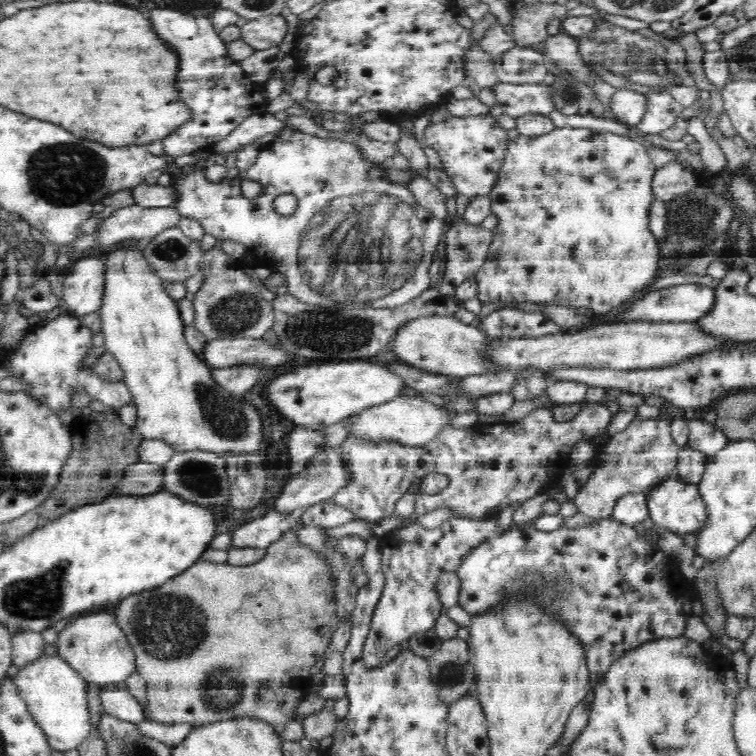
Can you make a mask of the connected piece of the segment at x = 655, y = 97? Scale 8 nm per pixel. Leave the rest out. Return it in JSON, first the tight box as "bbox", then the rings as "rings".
{"bbox":[637,91,685,135],"rings":[[[649,91],[646,112],[637,125],[644,135],[659,135],[674,126],[685,109],[668,91]]]}

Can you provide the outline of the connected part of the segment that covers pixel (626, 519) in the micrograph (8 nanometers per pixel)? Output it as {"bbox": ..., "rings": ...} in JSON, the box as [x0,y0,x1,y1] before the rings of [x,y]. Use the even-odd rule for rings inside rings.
{"bbox":[612,494,650,528],"rings":[[[626,494],[622,496],[612,512],[612,518],[630,528],[647,528],[650,518],[644,494]]]}

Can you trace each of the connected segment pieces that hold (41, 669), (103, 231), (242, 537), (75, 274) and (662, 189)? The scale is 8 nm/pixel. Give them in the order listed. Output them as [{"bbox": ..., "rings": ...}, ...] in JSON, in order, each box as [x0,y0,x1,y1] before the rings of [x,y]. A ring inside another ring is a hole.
[{"bbox":[12,654,92,752],"rings":[[[44,654],[41,658],[24,666],[12,680],[18,694],[26,703],[31,718],[42,728],[52,751],[66,752],[78,749],[92,730],[92,719],[88,706],[86,682],[60,656]]]},{"bbox":[97,204,181,247],"rings":[[[137,204],[115,209],[103,220],[97,230],[100,246],[112,247],[124,240],[142,240],[154,237],[163,230],[176,227],[181,214],[173,206],[168,208],[142,208]]]},{"bbox":[232,507,305,548],"rings":[[[305,507],[296,508],[292,512],[267,512],[264,516],[258,516],[250,522],[240,524],[232,532],[232,547],[238,548],[268,548],[270,544],[278,542],[282,534],[286,534],[292,528],[300,528],[302,512]]]},{"bbox":[62,258,105,318],"rings":[[[84,258],[77,260],[71,268],[72,273],[65,274],[62,288],[62,300],[68,310],[79,318],[84,314],[99,312],[102,306],[105,287],[104,260]]]},{"bbox":[651,161,699,203],"rings":[[[674,161],[654,172],[651,188],[657,201],[672,203],[690,195],[699,183],[699,178],[697,172]]]}]

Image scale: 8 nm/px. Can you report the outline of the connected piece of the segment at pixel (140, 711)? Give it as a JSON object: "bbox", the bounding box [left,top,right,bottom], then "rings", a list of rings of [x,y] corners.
{"bbox":[99,685,146,724],"rings":[[[105,685],[99,692],[100,700],[106,714],[115,716],[132,724],[140,724],[146,719],[146,713],[140,703],[130,695],[124,685]]]}

